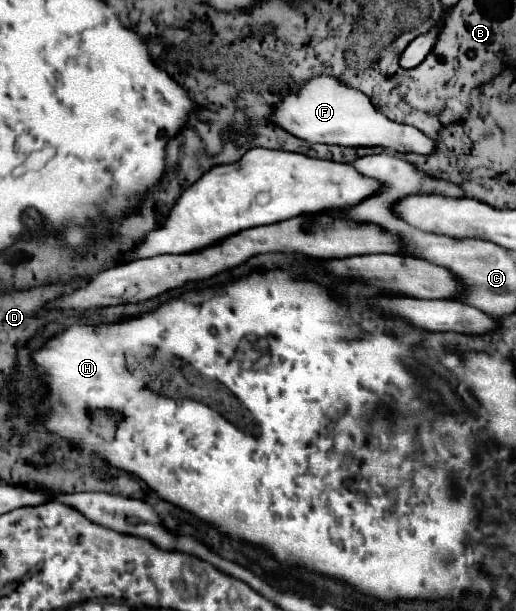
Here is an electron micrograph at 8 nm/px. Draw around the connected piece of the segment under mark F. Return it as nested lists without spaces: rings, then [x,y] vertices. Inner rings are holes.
[[[333,76],[313,78],[297,94],[289,94],[273,114],[273,122],[287,132],[291,132],[297,138],[319,142],[319,144],[339,144],[339,146],[383,146],[391,152],[413,152],[421,156],[429,156],[437,152],[437,142],[429,136],[425,136],[421,130],[397,124],[389,118],[385,118],[377,108],[371,104],[371,100],[343,82],[339,82]]]

